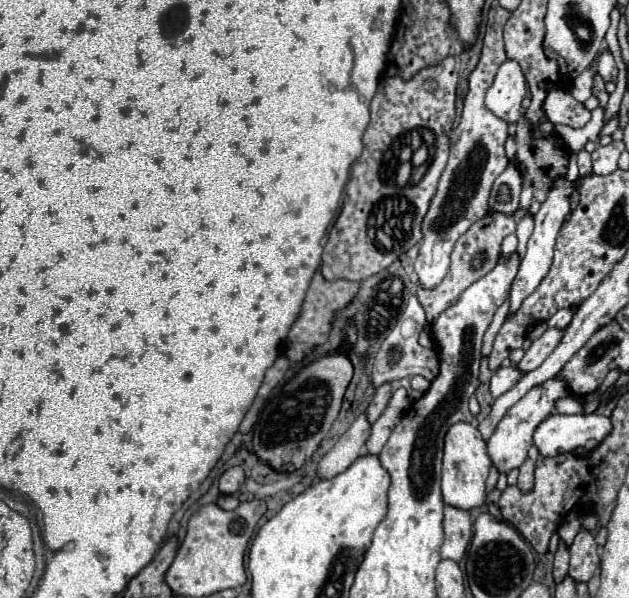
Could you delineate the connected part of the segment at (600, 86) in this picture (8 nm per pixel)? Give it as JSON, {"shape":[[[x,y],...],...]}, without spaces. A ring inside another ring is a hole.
{"shape":[[[594,75],[592,95],[600,101],[600,107],[606,107],[606,103],[608,103],[608,93],[606,93],[606,89],[604,89],[604,79],[602,79],[600,75]]]}

